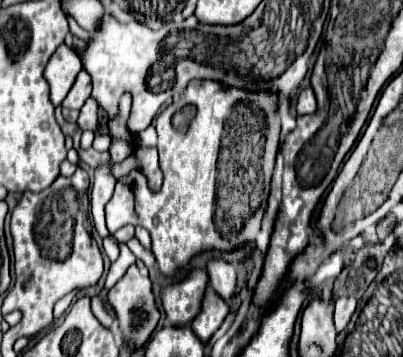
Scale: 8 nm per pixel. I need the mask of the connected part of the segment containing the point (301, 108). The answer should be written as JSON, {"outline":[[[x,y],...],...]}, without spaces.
{"outline":[[[311,87],[301,89],[299,101],[297,101],[297,113],[307,115],[307,113],[315,113],[315,109],[317,109],[317,103],[315,103],[315,95],[313,95]]]}

